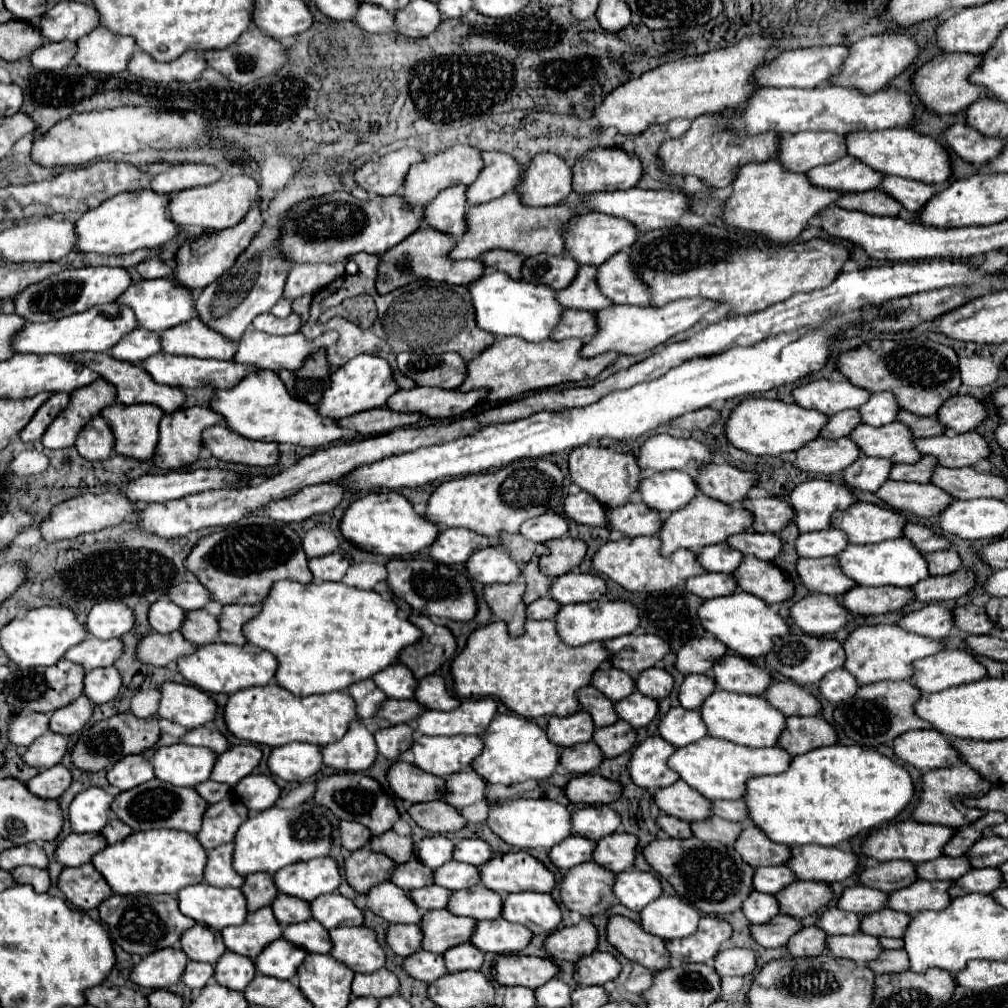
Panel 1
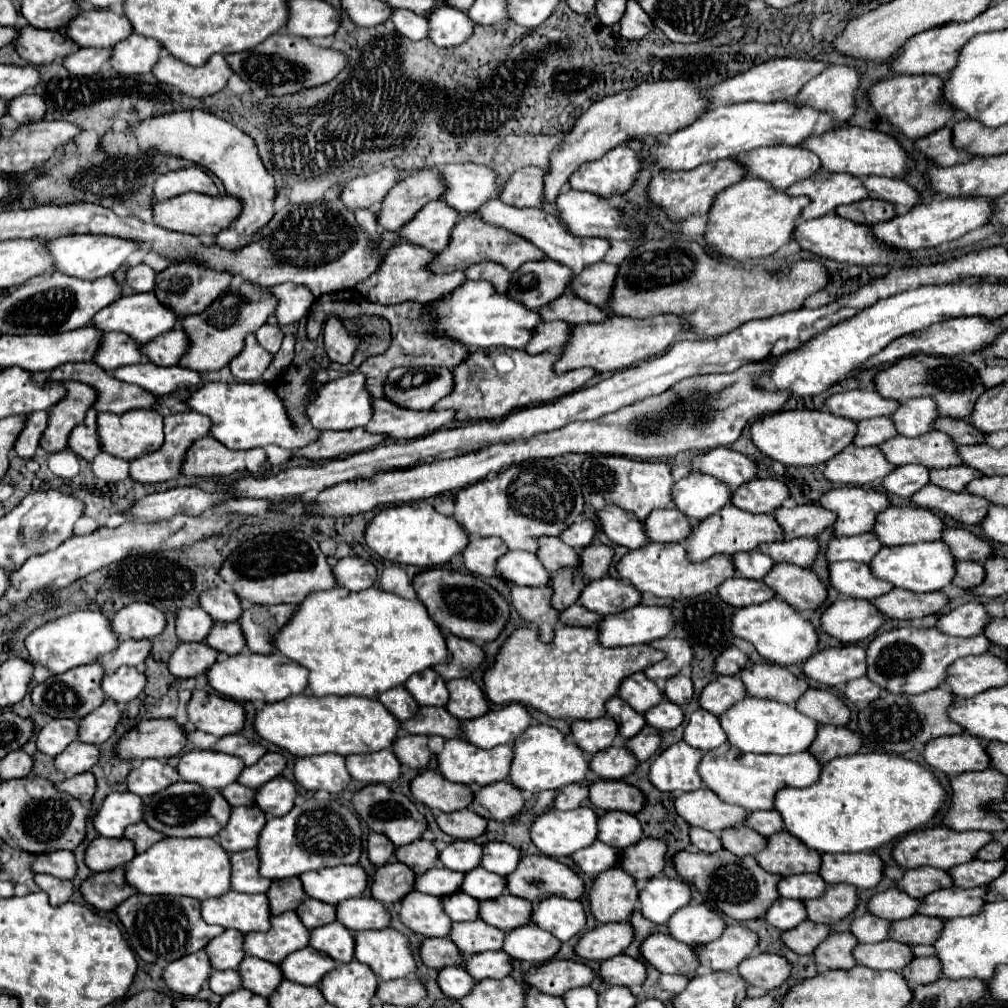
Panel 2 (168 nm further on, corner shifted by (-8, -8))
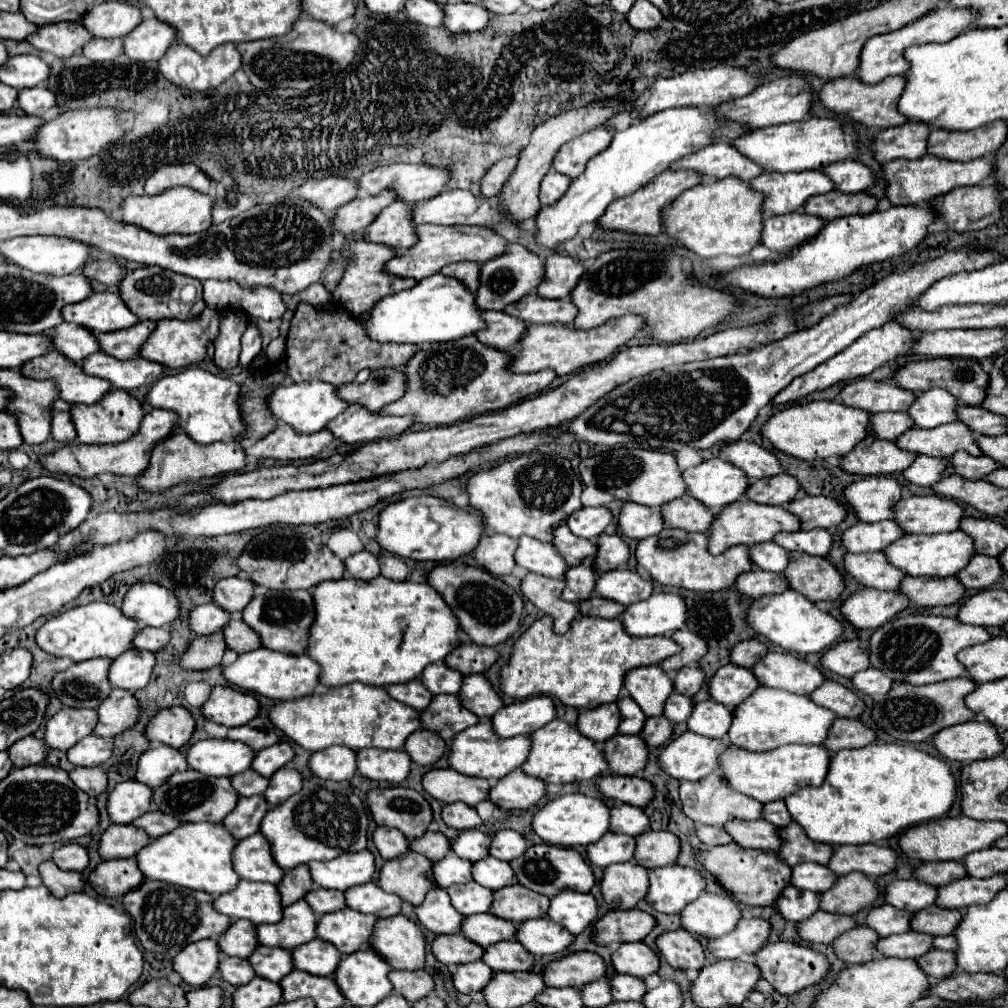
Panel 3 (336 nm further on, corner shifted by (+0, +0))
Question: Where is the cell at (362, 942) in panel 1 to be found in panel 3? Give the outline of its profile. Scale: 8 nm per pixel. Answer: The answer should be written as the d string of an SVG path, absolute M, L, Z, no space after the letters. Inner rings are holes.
M402 915L378 919L370 945L390 961L392 969L422 969L424 965L424 935L414 921Z

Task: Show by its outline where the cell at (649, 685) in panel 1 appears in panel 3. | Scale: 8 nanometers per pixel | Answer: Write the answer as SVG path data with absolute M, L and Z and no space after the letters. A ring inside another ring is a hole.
M682 667L676 675L674 675L674 691L682 693L682 695L696 695L700 685L704 681L704 673L700 667Z

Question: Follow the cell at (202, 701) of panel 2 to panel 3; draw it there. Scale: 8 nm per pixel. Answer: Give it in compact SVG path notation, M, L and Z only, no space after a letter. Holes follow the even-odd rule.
M212 687L208 701L202 705L202 715L214 723L226 727L238 727L254 719L258 713L258 701L250 693L236 691L232 687Z

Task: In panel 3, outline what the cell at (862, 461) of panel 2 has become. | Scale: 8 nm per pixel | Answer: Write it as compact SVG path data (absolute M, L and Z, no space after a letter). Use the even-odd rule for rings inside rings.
M868 437L840 457L840 467L852 475L894 475L902 473L914 457L914 453L898 449L894 441Z

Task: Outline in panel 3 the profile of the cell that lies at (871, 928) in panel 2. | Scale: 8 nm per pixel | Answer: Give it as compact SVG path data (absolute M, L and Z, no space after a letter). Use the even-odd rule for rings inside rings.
M880 905L880 907L872 907L868 911L866 927L874 929L880 937L888 937L888 935L908 931L910 919L912 919L912 913L900 911L892 905Z

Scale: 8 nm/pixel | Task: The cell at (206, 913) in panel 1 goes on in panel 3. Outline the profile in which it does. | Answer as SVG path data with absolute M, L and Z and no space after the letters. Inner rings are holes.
M240 881L236 889L214 899L214 909L234 921L248 919L254 925L268 923L268 919L282 919L280 895L272 883Z

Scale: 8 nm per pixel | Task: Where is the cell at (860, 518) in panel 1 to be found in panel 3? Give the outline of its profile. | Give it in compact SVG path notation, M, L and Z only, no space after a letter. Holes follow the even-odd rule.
M928 495L928 497L904 497L900 499L894 507L894 521L898 521L898 525L902 525L904 533L946 533L946 531L956 531L958 523L962 519L962 507L956 501L950 499L942 499L938 495Z

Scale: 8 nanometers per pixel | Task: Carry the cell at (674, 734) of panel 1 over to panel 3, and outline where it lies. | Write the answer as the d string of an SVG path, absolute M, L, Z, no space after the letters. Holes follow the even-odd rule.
M704 701L694 705L694 713L688 717L688 731L706 735L710 739L722 739L728 733L732 711L716 701Z

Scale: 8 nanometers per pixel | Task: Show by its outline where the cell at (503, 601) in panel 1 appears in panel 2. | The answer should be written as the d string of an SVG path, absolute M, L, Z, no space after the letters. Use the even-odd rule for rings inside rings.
M512 587L512 603L516 611L526 619L540 627L542 641L554 639L554 627L558 623L560 611L550 605L552 587Z

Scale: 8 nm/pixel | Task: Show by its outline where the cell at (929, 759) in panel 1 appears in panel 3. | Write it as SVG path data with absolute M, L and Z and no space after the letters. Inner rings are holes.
M968 721L962 725L952 725L932 739L940 755L950 761L972 763L978 759L990 759L1004 751L998 731L988 721Z

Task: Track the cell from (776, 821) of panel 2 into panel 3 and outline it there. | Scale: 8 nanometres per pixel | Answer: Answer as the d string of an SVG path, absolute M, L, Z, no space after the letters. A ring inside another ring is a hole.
M772 801L772 803L766 803L764 809L762 809L762 819L770 821L772 825L776 827L786 827L792 819L790 819L790 813L784 805L784 801Z

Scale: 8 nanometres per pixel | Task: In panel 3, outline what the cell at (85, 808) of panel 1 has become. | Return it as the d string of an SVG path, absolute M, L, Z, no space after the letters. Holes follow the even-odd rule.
M134 779L118 783L106 799L108 817L112 823L130 823L138 815L144 815L150 807L152 789Z

